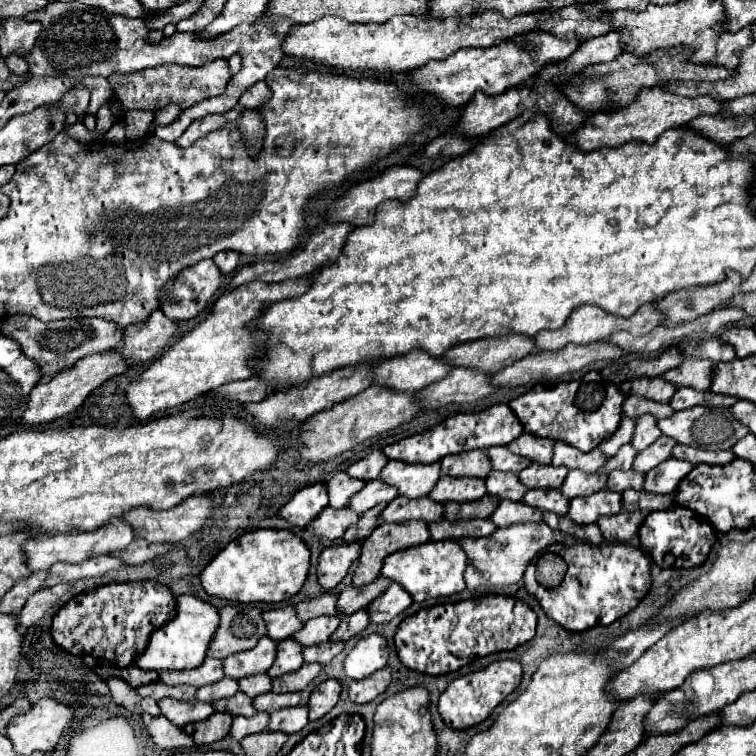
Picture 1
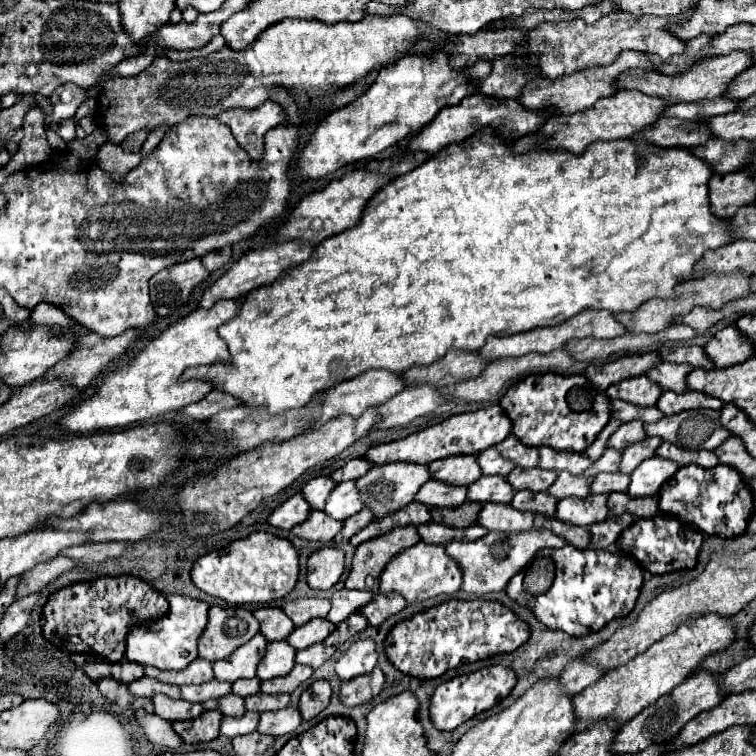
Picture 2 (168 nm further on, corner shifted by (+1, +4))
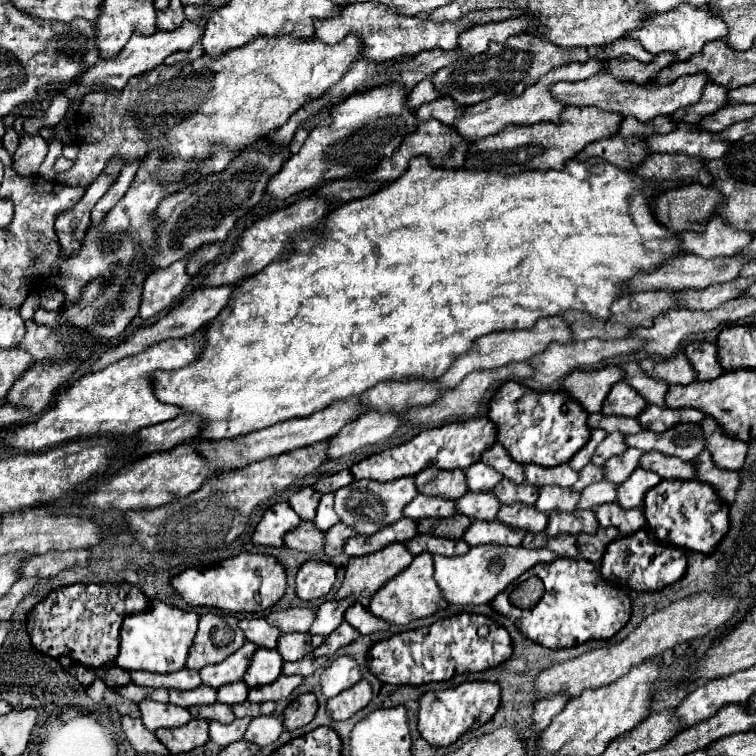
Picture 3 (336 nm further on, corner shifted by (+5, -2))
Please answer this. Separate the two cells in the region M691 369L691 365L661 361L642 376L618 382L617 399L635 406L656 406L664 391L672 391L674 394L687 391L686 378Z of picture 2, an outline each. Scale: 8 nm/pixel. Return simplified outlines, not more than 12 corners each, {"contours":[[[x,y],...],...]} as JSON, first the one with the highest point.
{"contours":[[[661,361],[647,370],[664,391],[688,389],[691,365]],[[647,376],[617,383],[617,399],[656,406],[662,392]]]}

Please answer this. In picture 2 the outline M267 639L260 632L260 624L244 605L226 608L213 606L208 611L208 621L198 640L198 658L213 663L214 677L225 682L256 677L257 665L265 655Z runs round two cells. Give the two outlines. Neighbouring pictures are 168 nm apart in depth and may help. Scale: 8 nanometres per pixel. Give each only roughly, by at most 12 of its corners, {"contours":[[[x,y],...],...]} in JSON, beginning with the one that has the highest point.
{"contours":[[[244,605],[213,606],[198,658],[215,663],[260,631]],[[259,631],[230,656],[213,663],[229,683],[256,677],[267,639]]]}

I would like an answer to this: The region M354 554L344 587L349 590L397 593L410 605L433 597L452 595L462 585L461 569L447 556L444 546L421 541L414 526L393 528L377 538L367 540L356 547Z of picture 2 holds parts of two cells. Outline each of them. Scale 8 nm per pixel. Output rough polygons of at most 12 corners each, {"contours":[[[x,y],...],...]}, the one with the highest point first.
{"contours":[[[393,528],[356,547],[349,590],[379,592],[390,560],[421,541]],[[420,541],[380,574],[380,594],[408,605],[460,590],[443,545]]]}

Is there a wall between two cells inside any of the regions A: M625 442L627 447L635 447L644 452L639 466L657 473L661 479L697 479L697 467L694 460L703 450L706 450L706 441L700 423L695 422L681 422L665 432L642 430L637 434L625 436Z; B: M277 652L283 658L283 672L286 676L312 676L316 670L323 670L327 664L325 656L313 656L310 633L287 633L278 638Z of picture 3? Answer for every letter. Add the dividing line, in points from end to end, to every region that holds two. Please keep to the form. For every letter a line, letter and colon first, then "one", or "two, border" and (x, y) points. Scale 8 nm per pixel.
A: two, border (644, 453), (656, 450), (669, 455), (675, 455), (681, 459), (693, 461)
B: two, border (312, 653), (294, 661), (284, 661)

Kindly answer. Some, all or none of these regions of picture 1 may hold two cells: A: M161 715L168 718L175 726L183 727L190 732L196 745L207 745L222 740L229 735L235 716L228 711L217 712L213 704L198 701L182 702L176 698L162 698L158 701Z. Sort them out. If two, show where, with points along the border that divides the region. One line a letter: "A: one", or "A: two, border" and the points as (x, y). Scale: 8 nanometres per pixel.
A: two, border (216, 712), (197, 722), (189, 723)

